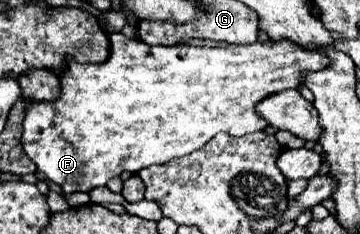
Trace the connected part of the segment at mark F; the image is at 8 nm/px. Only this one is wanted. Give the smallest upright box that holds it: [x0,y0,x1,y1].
[22,33,332,193]

